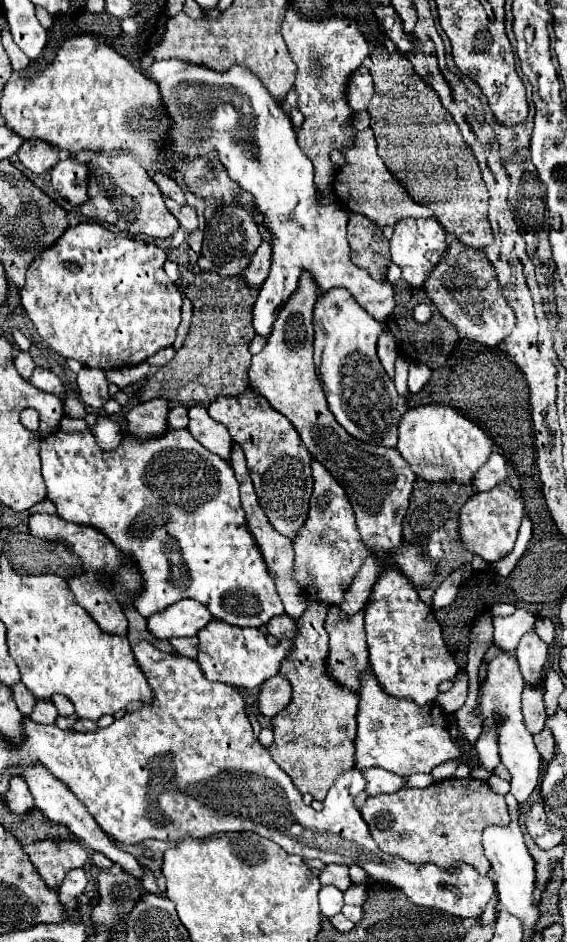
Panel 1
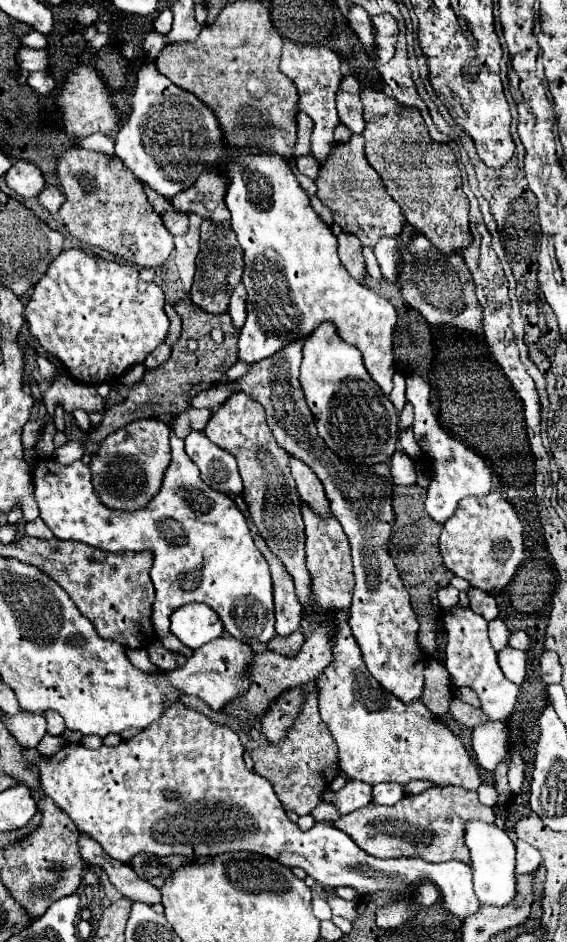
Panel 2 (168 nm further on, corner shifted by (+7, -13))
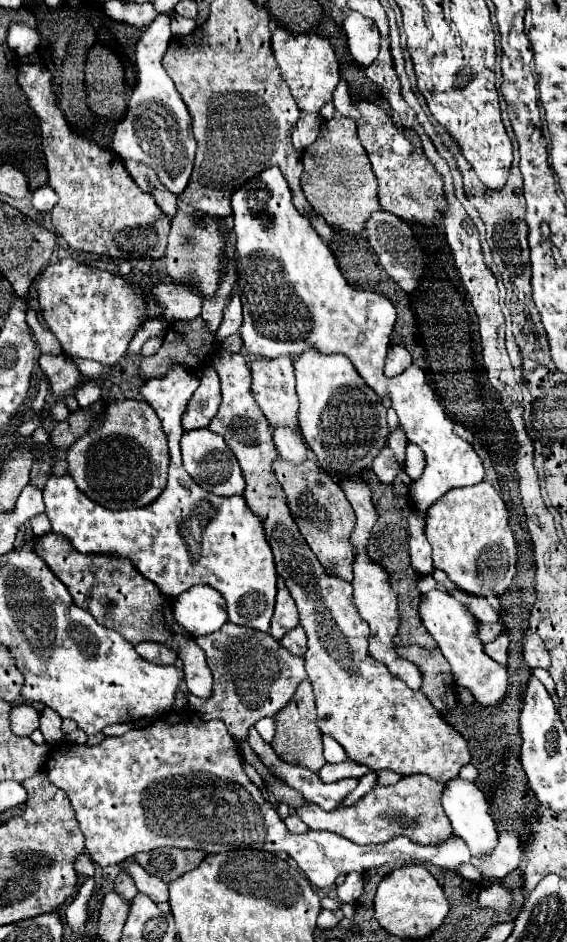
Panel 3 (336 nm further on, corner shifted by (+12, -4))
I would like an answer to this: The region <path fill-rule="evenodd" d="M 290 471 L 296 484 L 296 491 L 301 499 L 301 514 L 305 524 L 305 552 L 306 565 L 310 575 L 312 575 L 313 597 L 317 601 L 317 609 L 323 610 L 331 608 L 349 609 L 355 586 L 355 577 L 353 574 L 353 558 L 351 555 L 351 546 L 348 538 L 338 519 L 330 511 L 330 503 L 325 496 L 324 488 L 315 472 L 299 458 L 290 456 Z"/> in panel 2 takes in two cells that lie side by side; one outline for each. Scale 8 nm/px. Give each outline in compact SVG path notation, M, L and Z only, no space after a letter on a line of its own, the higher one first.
M292 455L290 456L290 471L301 501L306 501L318 515L329 516L330 503L315 472L302 460Z
M301 501L300 510L305 524L306 565L312 575L313 597L314 601L317 601L317 609L333 606L348 610L352 603L355 577L347 535L332 513L326 517L318 515L306 501Z

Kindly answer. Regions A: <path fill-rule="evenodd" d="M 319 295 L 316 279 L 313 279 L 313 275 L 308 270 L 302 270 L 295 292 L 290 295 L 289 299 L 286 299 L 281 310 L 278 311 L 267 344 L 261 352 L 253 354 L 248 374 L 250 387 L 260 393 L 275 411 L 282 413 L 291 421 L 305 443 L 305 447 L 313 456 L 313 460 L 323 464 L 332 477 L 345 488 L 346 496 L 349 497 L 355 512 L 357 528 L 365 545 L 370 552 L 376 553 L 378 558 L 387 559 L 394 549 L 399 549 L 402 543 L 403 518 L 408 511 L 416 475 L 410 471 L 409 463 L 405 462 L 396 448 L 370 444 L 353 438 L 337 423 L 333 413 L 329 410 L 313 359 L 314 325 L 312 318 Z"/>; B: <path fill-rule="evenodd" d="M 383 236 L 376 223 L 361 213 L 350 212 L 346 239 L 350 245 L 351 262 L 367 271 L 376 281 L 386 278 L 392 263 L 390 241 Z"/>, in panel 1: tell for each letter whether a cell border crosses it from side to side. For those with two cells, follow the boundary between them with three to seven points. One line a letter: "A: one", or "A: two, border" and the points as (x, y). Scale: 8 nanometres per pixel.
A: one
B: one

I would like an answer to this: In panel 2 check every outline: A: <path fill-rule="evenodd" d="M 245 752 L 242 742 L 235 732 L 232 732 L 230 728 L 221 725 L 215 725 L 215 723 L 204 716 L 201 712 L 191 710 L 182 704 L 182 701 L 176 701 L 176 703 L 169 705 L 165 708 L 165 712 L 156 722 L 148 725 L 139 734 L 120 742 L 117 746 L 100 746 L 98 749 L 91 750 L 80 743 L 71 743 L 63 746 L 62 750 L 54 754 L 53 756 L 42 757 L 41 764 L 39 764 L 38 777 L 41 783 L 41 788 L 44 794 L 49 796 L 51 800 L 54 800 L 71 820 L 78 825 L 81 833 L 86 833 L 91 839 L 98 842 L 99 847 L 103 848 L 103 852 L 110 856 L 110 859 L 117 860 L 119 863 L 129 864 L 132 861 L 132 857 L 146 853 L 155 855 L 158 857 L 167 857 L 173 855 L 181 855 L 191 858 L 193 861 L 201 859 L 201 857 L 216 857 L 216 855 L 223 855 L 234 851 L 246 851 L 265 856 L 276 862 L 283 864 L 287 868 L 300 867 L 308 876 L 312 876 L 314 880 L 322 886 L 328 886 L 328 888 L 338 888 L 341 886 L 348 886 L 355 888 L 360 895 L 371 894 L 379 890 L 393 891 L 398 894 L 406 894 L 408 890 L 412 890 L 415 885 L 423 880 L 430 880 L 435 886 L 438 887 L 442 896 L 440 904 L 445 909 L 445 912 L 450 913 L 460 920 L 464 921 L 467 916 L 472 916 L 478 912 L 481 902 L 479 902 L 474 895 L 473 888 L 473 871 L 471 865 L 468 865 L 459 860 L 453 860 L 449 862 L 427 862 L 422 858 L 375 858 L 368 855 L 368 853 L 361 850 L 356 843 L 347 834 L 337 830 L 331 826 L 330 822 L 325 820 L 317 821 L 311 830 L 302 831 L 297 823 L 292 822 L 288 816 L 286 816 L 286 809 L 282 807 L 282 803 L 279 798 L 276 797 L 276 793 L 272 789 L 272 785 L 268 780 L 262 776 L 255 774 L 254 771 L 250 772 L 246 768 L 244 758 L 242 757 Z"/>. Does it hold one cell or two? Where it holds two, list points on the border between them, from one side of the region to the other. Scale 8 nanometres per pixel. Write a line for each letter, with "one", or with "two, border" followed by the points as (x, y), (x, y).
A: one

